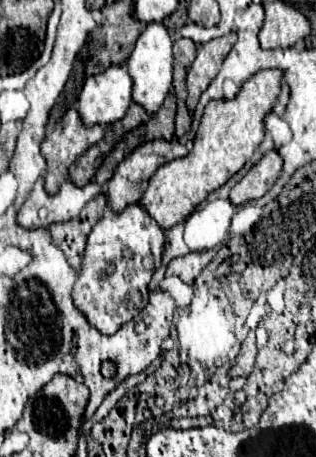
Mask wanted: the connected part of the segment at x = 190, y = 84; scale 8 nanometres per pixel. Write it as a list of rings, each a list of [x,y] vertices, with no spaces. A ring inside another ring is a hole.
[[[229,32],[229,34],[221,36],[221,38],[209,40],[209,42],[199,46],[197,58],[189,66],[189,74],[187,74],[187,92],[189,92],[187,108],[191,112],[195,110],[201,92],[217,76],[219,66],[223,64],[223,58],[227,56],[227,50],[231,50],[233,44],[235,44],[235,32]]]

